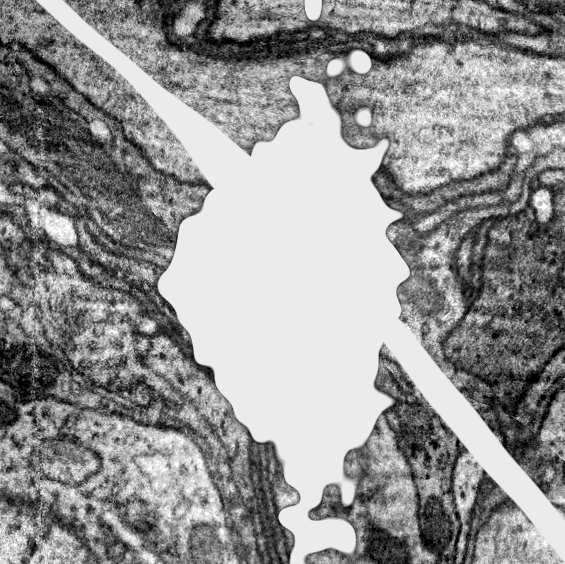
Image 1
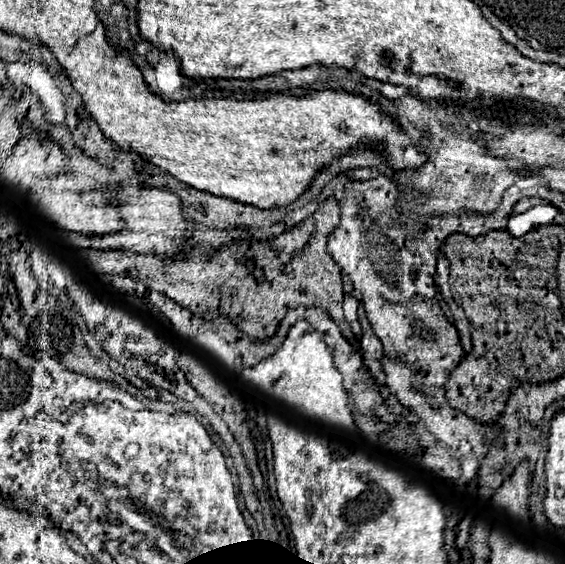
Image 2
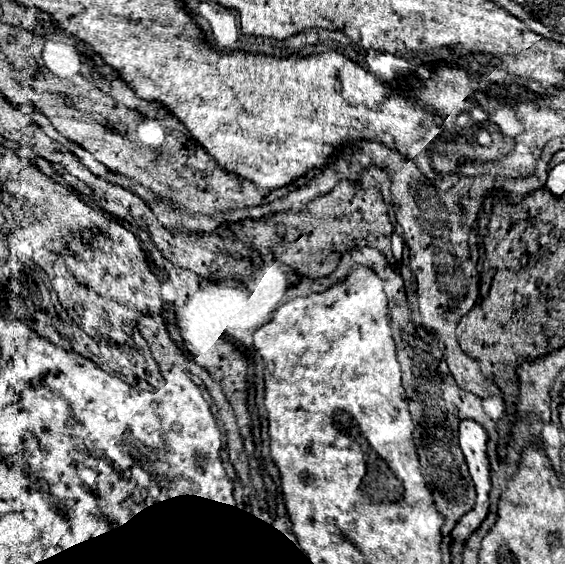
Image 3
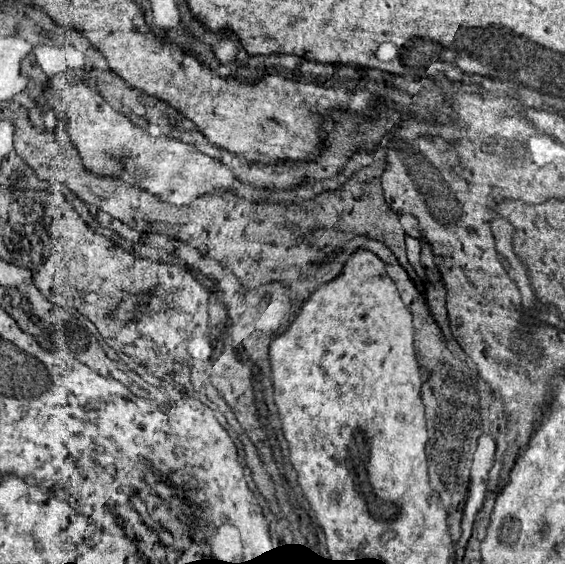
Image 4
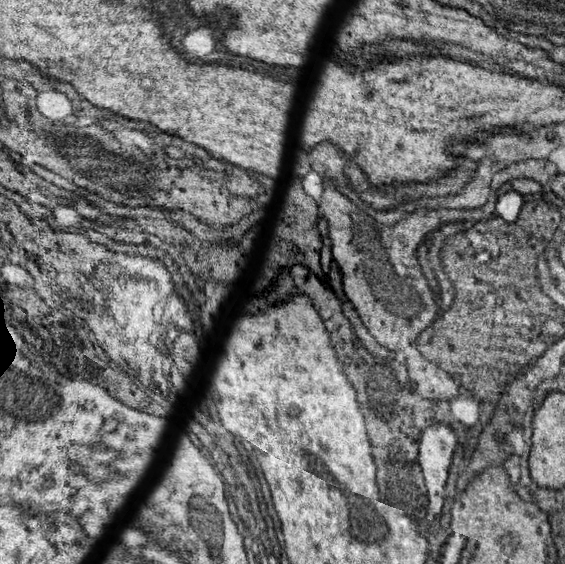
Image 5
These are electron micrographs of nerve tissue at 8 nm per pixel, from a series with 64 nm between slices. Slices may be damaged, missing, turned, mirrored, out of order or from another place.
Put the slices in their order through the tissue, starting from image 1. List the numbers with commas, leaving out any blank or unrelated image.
1, 5, 3, 2, 4

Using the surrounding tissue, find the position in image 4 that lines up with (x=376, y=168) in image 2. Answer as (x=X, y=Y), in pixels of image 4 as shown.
(x=429, y=134)

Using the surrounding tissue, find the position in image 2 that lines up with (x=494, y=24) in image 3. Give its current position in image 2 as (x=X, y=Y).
(x=497, y=61)

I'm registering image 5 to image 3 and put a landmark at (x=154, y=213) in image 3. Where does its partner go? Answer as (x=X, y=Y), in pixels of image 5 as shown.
(x=186, y=222)

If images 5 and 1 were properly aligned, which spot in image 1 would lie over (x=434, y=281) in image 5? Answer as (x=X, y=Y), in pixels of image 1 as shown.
(x=463, y=279)

